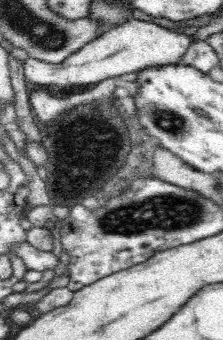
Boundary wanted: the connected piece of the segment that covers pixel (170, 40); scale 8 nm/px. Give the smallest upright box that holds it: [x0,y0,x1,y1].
[20,18,192,88]

